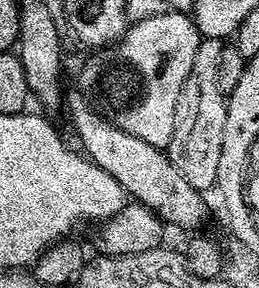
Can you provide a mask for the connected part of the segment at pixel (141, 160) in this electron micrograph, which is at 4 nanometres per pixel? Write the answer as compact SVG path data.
M75 92L76 94L69 93L66 98L66 110L68 106L68 118L72 121L72 130L76 133L76 138L80 141L79 149L83 151L83 153L94 163L98 168L102 168L106 172L110 172L110 176L114 176L114 180L118 180L118 184L122 184L122 188L124 189L125 195L129 199L135 200L137 203L145 206L146 209L151 210L154 214L157 215L161 219L164 224L170 224L173 222L176 226L181 226L184 230L192 230L195 231L197 228L195 226L200 226L204 221L208 218L208 206L204 203L205 195L201 193L199 190L195 190L191 184L187 183L186 178L182 176L182 172L178 172L178 168L174 168L174 164L168 159L167 153L161 147L155 146L154 144L146 144L146 140L138 140L138 136L130 136L130 132L122 132L122 128L118 128L114 124L110 124L107 118L104 117L103 114L100 113L99 109L83 93Z

